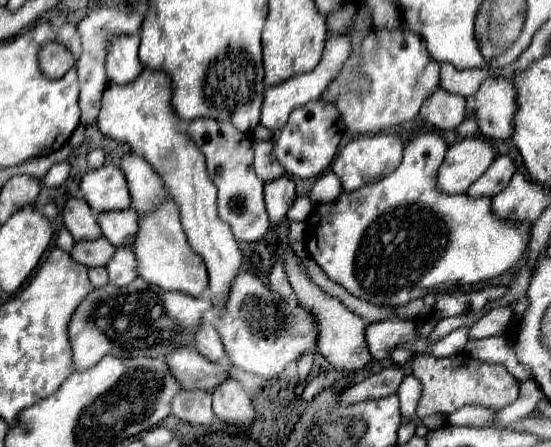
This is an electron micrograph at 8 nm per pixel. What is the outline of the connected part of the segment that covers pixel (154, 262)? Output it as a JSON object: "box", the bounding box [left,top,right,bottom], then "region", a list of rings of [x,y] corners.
{"box":[134,199,208,297],"region":[[[168,199],[152,213],[140,213],[140,233],[134,241],[134,253],[138,259],[138,273],[146,283],[158,285],[166,291],[182,291],[192,297],[200,297],[208,287],[208,273],[204,261],[192,251],[186,241],[178,219],[178,205]]]}

